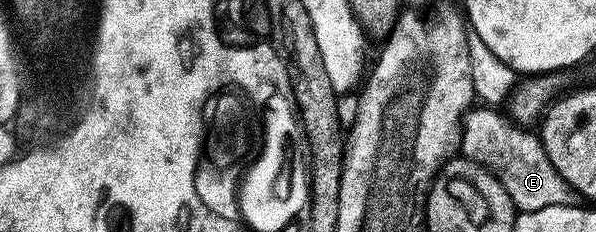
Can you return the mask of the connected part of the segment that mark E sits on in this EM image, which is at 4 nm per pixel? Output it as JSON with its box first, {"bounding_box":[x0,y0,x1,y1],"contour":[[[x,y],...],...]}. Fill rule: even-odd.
{"bounding_box":[460,107,576,213],"contour":[[[494,107],[471,108],[460,124],[461,152],[470,160],[500,175],[502,186],[508,191],[515,210],[527,213],[540,211],[544,207],[573,205],[576,194],[570,184],[562,178],[560,171],[552,167],[552,159],[546,157],[541,136],[529,133],[513,125],[504,114]]]}

